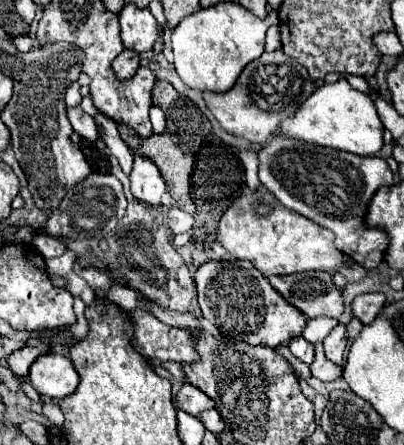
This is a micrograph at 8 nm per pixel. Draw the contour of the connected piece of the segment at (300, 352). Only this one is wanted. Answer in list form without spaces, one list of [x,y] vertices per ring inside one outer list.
[[[304,338],[292,340],[292,342],[290,342],[290,352],[292,352],[296,358],[300,358],[302,362],[306,362],[306,364],[312,364],[312,360],[314,360],[314,344],[306,342]]]

